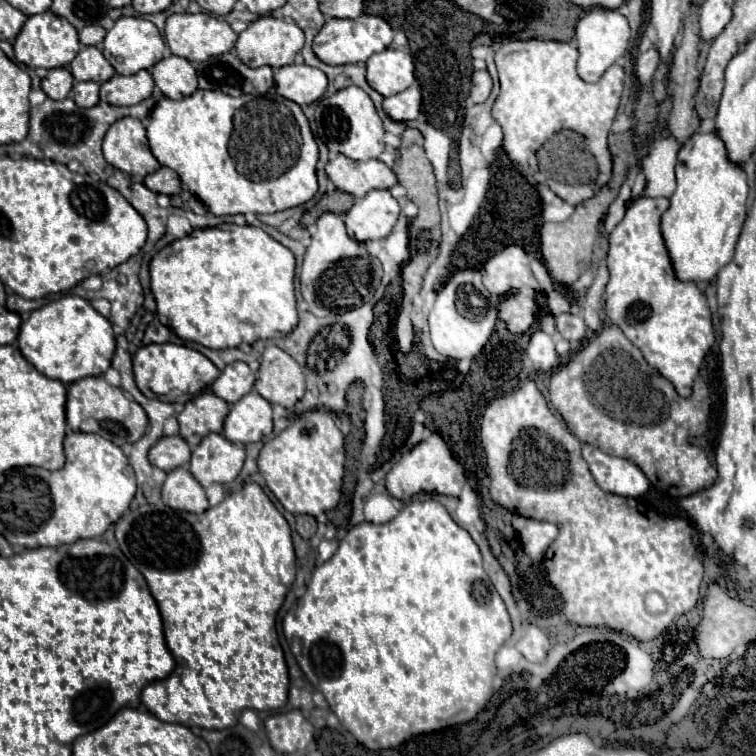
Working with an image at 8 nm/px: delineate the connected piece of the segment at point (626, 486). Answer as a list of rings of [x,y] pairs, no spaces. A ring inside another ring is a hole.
[[[583,444],[581,456],[589,464],[589,470],[595,482],[599,484],[599,488],[605,492],[637,498],[649,490],[647,476],[633,462],[625,458],[609,456],[591,444]]]

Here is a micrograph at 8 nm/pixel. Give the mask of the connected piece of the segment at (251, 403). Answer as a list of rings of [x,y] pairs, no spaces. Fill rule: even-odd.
[[[255,390],[231,406],[225,420],[225,438],[235,444],[259,442],[273,432],[271,404]]]

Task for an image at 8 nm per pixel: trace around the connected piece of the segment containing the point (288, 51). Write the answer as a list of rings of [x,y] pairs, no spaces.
[[[263,16],[263,18],[251,22],[247,26],[247,30],[239,34],[239,40],[235,44],[239,58],[251,68],[259,68],[259,66],[281,68],[281,66],[287,66],[295,60],[295,56],[301,48],[303,48],[303,30],[291,20],[279,20],[279,18],[273,18],[273,16]]]

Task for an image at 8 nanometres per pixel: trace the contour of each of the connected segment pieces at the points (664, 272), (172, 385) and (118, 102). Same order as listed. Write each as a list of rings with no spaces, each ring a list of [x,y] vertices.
[[[639,196],[631,200],[625,218],[615,226],[615,230],[609,236],[609,284],[607,284],[607,300],[605,310],[613,324],[617,324],[625,336],[643,352],[645,360],[655,366],[669,382],[673,382],[679,396],[691,396],[695,376],[699,374],[699,368],[703,364],[705,354],[715,342],[715,332],[711,324],[711,310],[705,292],[695,282],[681,282],[675,276],[669,252],[665,248],[663,236],[661,236],[661,212],[665,212],[669,206],[667,198],[647,198]]]
[[[147,344],[137,350],[132,361],[137,388],[147,398],[161,398],[171,390],[179,390],[187,396],[197,396],[199,392],[209,388],[219,376],[217,366],[209,358],[205,358],[201,352],[193,348],[179,346],[179,344]]]
[[[141,70],[133,76],[115,74],[111,80],[101,84],[101,100],[113,106],[135,106],[151,96],[153,86],[149,70]]]

